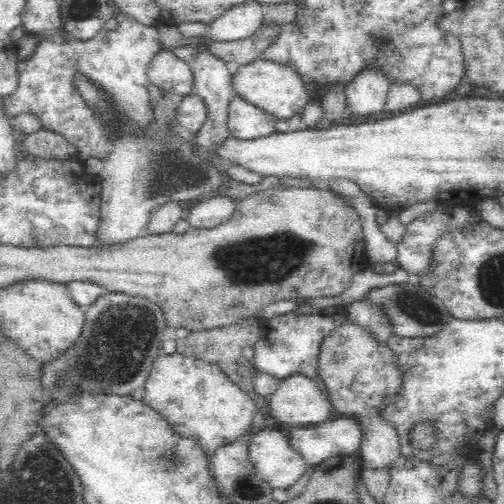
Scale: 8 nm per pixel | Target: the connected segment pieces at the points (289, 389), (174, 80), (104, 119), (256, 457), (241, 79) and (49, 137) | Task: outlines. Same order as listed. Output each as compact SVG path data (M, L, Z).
M292 375L281 381L274 394L269 396L270 412L278 422L294 426L311 426L335 417L332 403L322 394L313 379Z
M169 47L160 49L149 62L148 82L166 90L171 96L184 98L192 92L193 72L189 63L182 60Z
M77 60L72 69L74 91L92 111L92 117L102 123L108 137L106 156L102 158L103 168L98 174L102 185L100 243L124 242L143 234L150 215L170 202L203 201L208 194L222 194L239 202L259 190L280 184L277 177L263 177L258 185L247 185L230 178L225 171L222 172L223 165L200 150L194 140L190 142L182 138L174 123L158 122L154 116L159 110L156 99L149 97L146 100L148 120L139 124L121 106L117 106L113 94L105 86L81 70Z
M259 430L252 439L249 457L258 475L273 489L294 485L308 466L290 448L285 433L278 430Z
M262 58L239 66L231 76L233 92L246 102L263 109L276 118L290 118L309 103L300 75L288 65Z
M46 128L26 133L22 145L30 155L54 156L54 158L68 158L77 150L63 134Z

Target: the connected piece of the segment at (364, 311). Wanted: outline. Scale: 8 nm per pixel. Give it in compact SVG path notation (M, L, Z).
M368 295L351 301L344 309L349 312L350 320L369 326L380 341L388 341L388 338L396 336L393 320L385 307L374 302Z

